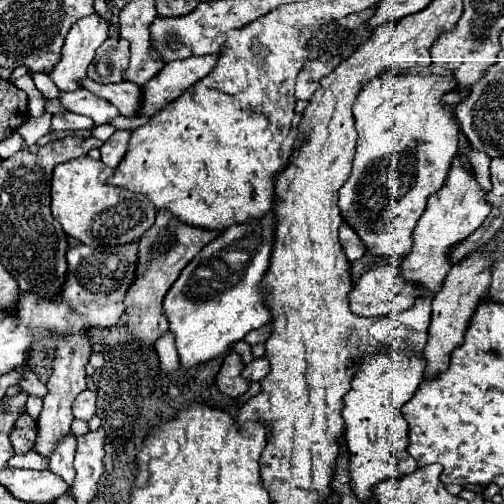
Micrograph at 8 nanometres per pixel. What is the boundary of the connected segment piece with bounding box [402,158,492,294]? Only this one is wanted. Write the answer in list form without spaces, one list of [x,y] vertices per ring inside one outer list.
[[[454,158],[448,178],[444,182],[444,188],[440,188],[436,194],[432,194],[428,198],[426,212],[418,220],[418,226],[414,230],[414,246],[402,262],[404,278],[414,284],[424,286],[432,294],[438,292],[438,288],[442,286],[442,282],[452,266],[448,260],[448,252],[452,250],[452,246],[456,242],[460,242],[468,234],[472,234],[484,222],[484,218],[490,214],[490,210],[492,210],[492,204],[486,200],[486,192],[476,182],[472,168],[466,170],[462,160]]]

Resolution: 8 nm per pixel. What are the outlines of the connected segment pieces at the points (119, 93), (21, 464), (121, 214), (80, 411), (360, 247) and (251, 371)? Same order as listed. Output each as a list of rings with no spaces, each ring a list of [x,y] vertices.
[[[82,78],[80,86],[96,94],[98,98],[104,98],[106,102],[112,102],[120,110],[122,116],[134,116],[140,108],[142,88],[132,82],[118,82],[118,84],[98,84],[90,78]]]
[[[30,450],[24,456],[12,456],[8,460],[10,468],[30,468],[30,470],[44,470],[48,466],[48,458],[40,458],[40,454],[36,454],[34,450]]]
[[[82,156],[54,168],[52,178],[52,216],[62,224],[64,232],[88,246],[116,246],[138,240],[156,218],[154,204],[140,194],[106,184],[114,174],[100,160]]]
[[[84,390],[80,396],[74,400],[74,416],[82,420],[90,420],[96,412],[96,392],[94,390]]]
[[[342,222],[342,226],[340,226],[338,232],[340,232],[340,244],[342,244],[342,248],[344,248],[348,260],[358,260],[358,258],[362,258],[362,254],[366,252],[366,246],[364,246],[364,242],[358,238],[358,234],[356,234],[346,222]]]
[[[262,356],[262,358],[254,358],[244,368],[244,378],[248,378],[250,382],[260,382],[268,372],[270,372],[270,362],[266,356]]]

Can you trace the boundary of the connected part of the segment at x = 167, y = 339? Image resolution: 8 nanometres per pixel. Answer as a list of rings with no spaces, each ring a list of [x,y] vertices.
[[[164,332],[162,338],[157,340],[155,349],[158,358],[160,358],[160,364],[166,372],[178,368],[178,352],[176,352],[176,346],[174,346],[174,334],[172,332]]]

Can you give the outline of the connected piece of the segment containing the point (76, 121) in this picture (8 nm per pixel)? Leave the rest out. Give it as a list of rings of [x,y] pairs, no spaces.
[[[54,114],[52,116],[52,130],[64,130],[64,132],[74,132],[74,130],[86,130],[86,128],[94,128],[92,120],[86,116],[78,116],[78,114]]]

